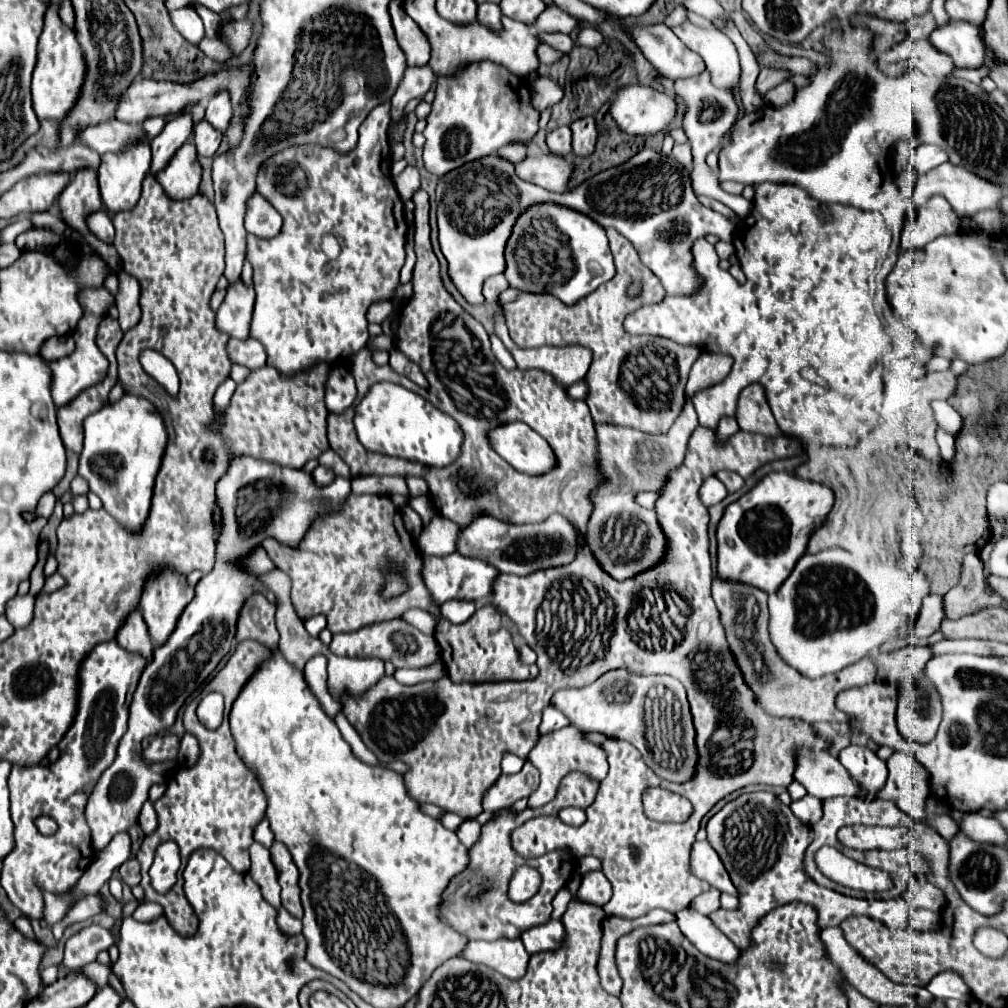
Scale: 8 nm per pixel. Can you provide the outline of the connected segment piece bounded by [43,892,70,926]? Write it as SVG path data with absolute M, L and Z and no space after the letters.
M44 892L44 898L46 898L46 914L44 914L44 920L48 922L48 926L54 926L58 920L64 918L64 914L68 912L70 906L66 906L66 902L58 902L58 898L54 898L54 894L50 892Z

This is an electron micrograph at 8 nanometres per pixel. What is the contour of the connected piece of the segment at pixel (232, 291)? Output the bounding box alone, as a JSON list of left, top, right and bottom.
[216,280,254,340]

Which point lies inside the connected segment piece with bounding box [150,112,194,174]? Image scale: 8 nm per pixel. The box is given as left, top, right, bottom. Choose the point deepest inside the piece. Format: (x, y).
(178, 129)

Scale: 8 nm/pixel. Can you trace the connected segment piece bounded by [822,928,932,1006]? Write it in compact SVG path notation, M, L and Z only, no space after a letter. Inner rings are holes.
M826 928L822 930L822 942L830 954L830 958L834 960L836 966L840 966L840 970L846 974L846 980L850 982L852 988L856 988L862 996L878 1002L878 1004L892 1004L892 1006L906 1006L910 1002L918 1002L920 1006L926 1006L926 1002L932 1000L932 994L926 988L920 986L902 986L896 982L890 982L874 964L870 964L866 958L862 958L844 938L842 928Z

